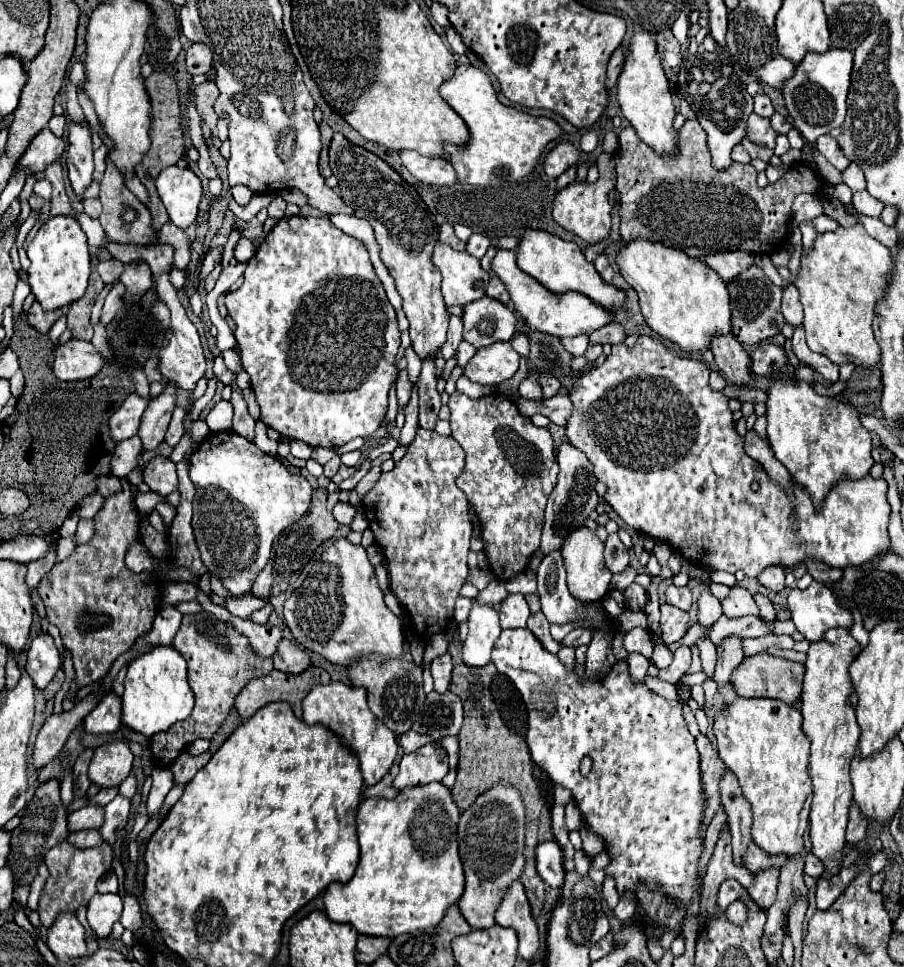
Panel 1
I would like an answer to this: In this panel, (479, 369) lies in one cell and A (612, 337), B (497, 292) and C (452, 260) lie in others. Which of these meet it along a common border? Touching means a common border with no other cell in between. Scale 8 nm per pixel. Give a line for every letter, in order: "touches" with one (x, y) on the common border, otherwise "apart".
A: apart
B: apart
C: apart

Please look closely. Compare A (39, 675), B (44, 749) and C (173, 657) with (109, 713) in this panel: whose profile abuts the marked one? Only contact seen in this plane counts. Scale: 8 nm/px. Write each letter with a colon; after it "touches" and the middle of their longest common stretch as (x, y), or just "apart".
A: apart
B: touches (91, 709)
C: touches (121, 710)

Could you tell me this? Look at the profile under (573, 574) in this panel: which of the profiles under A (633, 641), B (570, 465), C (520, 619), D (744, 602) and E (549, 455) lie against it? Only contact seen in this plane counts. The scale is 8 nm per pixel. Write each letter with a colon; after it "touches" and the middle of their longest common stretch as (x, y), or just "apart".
A: apart
B: touches (570, 534)
C: apart
D: apart
E: apart

